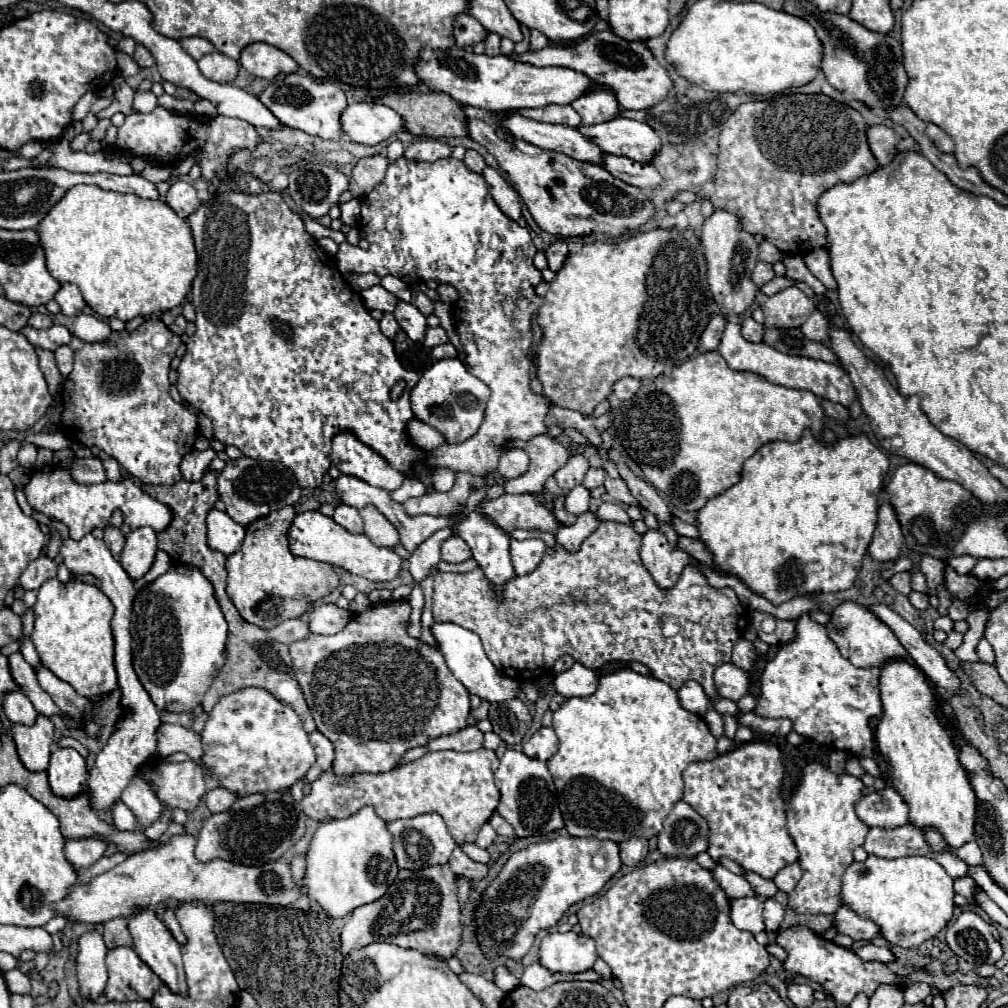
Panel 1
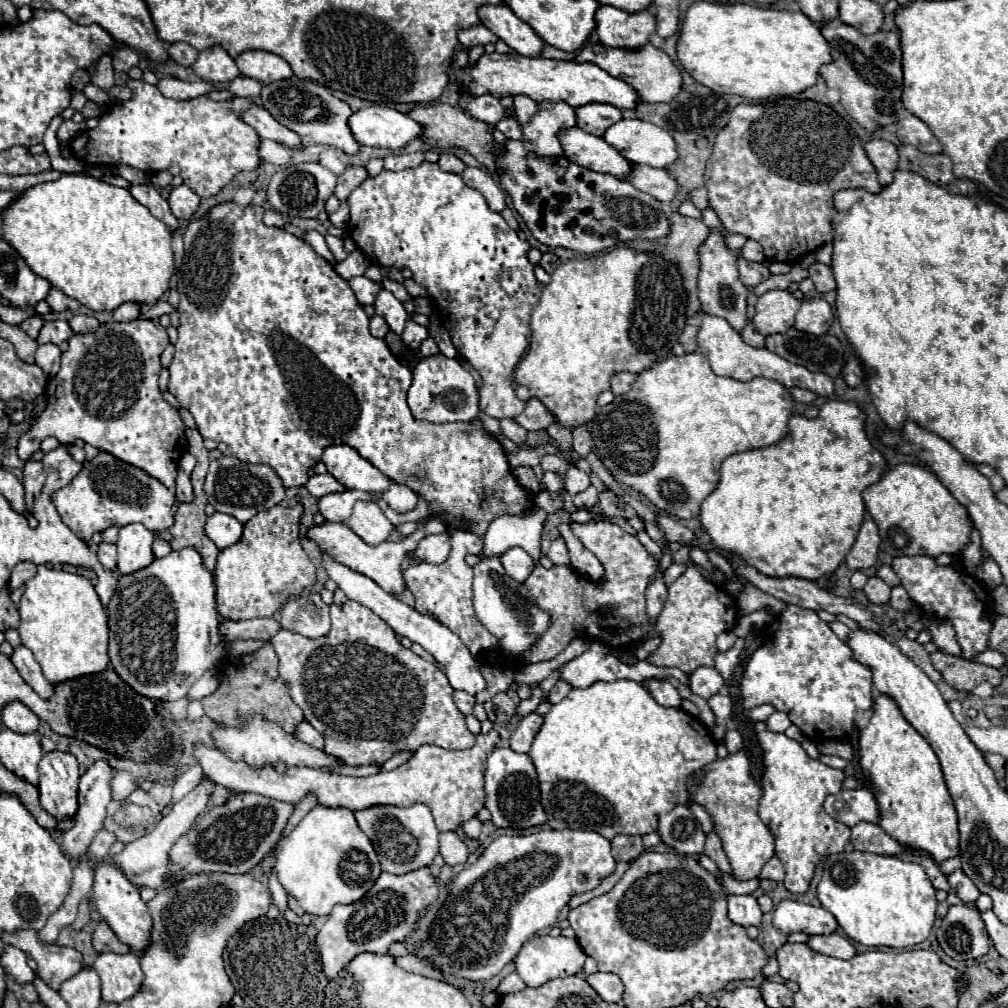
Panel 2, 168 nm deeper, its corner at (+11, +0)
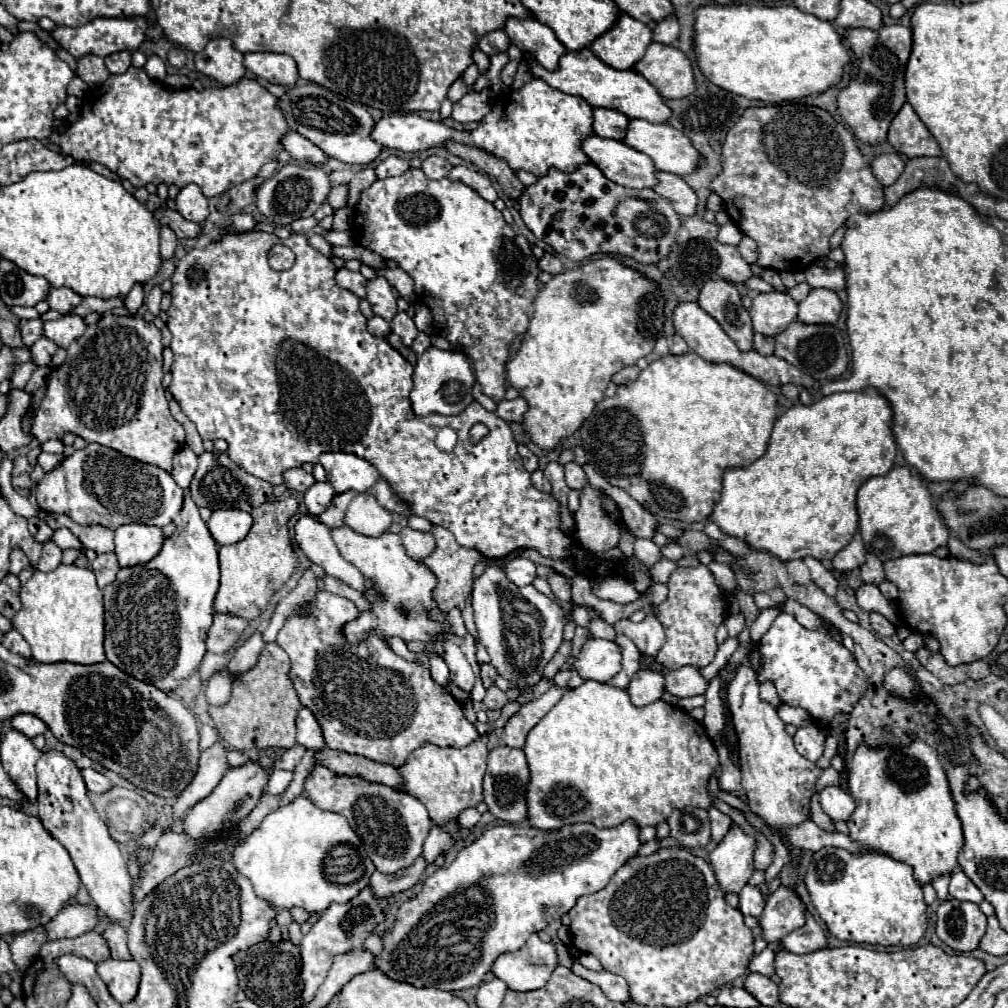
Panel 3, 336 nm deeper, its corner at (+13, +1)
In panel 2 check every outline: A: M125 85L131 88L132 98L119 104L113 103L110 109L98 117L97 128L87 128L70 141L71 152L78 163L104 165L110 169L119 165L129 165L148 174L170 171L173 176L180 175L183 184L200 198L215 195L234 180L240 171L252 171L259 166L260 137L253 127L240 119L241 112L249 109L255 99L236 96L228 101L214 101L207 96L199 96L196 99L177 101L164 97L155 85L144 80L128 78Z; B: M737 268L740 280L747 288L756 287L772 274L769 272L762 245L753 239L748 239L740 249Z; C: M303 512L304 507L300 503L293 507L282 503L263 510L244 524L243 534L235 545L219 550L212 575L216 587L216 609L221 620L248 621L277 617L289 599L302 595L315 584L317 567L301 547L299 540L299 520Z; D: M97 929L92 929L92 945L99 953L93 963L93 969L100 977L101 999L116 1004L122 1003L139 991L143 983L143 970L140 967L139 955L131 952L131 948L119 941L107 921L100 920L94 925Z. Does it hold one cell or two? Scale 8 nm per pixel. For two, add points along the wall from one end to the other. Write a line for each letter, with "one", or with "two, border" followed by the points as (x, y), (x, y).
A: one
B: two, border (740, 257), (742, 256), (752, 261), (766, 262)
C: one
D: two, border (130, 951), (122, 953), (106, 951), (99, 954)

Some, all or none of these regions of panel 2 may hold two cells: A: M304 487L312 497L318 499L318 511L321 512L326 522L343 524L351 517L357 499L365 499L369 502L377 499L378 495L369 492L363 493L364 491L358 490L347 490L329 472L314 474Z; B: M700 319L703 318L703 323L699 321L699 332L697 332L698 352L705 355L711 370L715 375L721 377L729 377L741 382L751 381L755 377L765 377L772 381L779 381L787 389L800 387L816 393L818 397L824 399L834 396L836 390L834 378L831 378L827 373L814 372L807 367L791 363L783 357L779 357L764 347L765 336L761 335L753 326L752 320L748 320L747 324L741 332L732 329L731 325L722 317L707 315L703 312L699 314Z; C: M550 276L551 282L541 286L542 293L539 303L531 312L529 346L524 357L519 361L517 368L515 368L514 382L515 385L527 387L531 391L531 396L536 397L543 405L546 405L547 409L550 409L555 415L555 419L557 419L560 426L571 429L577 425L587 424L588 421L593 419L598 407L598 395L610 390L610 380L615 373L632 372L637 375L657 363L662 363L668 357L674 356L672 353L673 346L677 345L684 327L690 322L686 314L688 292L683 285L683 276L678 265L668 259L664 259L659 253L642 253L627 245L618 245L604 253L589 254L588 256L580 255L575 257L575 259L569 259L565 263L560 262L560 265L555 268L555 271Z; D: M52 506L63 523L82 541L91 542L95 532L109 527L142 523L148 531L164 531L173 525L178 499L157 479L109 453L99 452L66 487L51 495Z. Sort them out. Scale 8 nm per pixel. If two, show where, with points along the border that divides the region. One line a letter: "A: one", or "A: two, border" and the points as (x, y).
A: two, border (348, 490), (331, 492), (317, 498)
B: two, border (740, 332), (740, 336), (748, 344), (763, 347)
C: one
D: one

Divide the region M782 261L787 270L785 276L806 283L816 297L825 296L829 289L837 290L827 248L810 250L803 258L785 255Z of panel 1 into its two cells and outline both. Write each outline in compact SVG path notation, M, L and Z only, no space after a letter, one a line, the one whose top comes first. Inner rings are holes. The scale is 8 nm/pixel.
M827 248L810 250L810 253L807 253L803 257L803 261L810 272L823 283L826 290L837 290L837 283L832 274L830 255L828 254Z
M785 255L782 261L787 270L787 273L785 273L786 277L795 279L797 282L803 281L812 289L816 297L825 296L826 287L806 267L803 258L799 257L799 255Z

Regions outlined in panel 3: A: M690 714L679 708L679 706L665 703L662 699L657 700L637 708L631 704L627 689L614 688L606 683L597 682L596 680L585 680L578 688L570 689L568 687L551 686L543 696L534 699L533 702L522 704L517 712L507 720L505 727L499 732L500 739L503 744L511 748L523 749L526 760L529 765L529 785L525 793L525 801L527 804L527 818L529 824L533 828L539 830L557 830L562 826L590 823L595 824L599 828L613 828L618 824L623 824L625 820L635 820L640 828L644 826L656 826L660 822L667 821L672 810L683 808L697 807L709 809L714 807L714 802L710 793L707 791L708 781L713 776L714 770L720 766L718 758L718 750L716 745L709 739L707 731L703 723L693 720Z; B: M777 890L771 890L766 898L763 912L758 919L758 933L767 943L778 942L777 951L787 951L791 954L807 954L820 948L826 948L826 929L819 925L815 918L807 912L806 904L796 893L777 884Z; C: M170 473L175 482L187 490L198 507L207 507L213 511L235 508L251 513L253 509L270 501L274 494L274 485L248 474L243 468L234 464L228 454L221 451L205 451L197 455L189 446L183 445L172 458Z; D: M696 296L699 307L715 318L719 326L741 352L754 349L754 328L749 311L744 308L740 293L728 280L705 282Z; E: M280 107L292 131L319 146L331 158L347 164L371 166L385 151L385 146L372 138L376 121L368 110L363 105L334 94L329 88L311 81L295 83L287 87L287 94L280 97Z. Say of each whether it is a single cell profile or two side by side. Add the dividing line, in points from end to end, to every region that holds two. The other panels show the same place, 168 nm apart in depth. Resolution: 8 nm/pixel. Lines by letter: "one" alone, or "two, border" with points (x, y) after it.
A: two, border (570, 689), (530, 728), (525, 736), (522, 748)
B: two, border (807, 912), (804, 916), (804, 922), (799, 927), (792, 929), (777, 941)
C: two, border (198, 455), (197, 466), (187, 489)
D: one
E: one

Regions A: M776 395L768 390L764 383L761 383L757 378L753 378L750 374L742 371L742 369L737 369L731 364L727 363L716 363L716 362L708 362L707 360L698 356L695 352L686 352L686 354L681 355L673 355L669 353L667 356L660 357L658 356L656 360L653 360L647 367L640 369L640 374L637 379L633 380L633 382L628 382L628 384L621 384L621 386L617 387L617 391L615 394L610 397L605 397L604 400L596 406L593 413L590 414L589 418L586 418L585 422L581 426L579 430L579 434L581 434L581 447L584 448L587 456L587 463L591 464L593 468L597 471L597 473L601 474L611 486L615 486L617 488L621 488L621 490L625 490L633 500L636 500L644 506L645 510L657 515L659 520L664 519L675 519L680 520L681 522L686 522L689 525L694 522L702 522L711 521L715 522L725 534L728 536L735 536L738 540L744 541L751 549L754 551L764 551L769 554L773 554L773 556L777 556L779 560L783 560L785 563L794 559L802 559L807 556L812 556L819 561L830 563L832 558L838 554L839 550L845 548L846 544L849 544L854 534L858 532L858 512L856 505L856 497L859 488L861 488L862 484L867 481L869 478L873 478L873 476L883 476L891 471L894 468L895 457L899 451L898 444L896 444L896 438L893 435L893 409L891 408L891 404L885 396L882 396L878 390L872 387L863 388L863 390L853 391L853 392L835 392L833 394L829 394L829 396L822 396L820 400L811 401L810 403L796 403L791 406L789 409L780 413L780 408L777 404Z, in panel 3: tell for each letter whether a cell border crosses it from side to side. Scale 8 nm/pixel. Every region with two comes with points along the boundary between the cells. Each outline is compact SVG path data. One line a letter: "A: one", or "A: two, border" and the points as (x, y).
A: two, border (779, 412), (764, 452), (751, 463), (729, 468), (722, 475), (720, 497), (710, 518)

